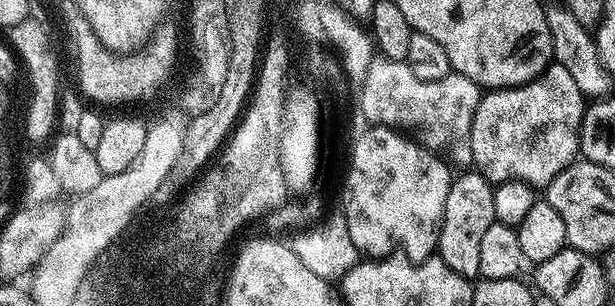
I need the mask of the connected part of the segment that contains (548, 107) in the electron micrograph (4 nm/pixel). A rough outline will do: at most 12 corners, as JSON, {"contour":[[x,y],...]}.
{"contour":[[557,61],[484,93],[474,169],[546,188],[580,157],[585,99]]}

